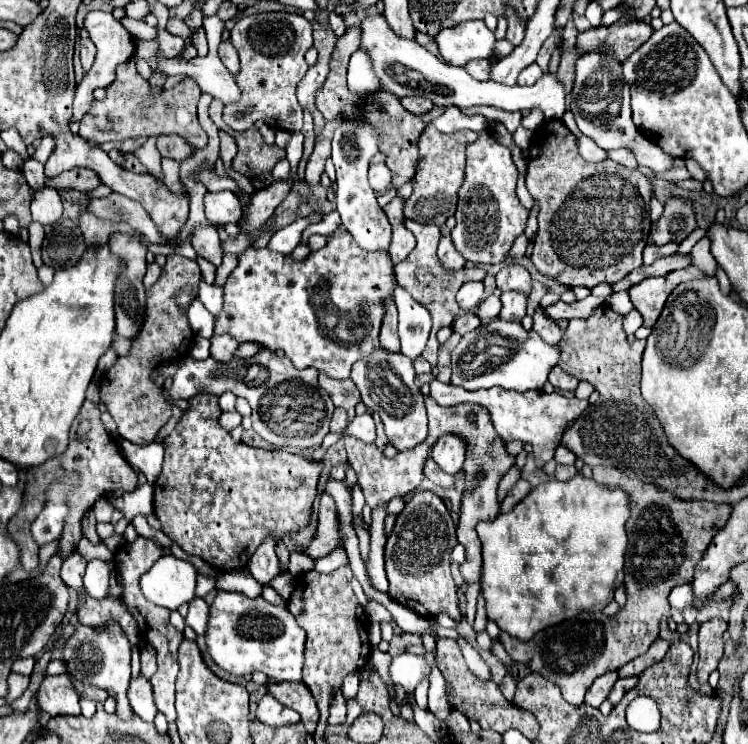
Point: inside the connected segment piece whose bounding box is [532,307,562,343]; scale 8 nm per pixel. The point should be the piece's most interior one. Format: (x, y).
(543, 324)

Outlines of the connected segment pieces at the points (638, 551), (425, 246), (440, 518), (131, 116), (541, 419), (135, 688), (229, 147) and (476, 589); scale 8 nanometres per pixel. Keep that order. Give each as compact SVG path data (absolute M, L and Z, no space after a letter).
M626 483L626 485L618 485L618 487L626 489L634 501L632 517L628 519L628 525L626 525L626 529L628 529L628 553L626 553L626 581L624 581L624 585L626 585L628 601L626 601L624 609L620 609L614 617L592 615L588 611L580 613L574 619L568 619L560 625L554 625L554 627L548 627L548 629L536 633L526 643L500 631L500 643L506 647L512 661L530 667L530 671L536 671L542 677L546 677L548 681L552 681L554 685L558 685L564 699L572 705L580 705L584 701L584 695L596 677L600 677L608 671L618 671L622 665L630 663L632 659L636 659L648 651L648 647L658 639L660 621L664 617L670 617L670 605L668 605L670 589L676 585L682 585L682 583L692 583L694 567L702 559L712 537L726 525L728 515L732 513L732 505L716 505L710 501L680 501L672 493L658 489L658 487L636 487L636 483L632 483L632 485Z
M404 221L406 227L414 233L416 237L416 247L414 251L402 261L396 265L396 279L398 283L410 293L410 297L414 301L418 301L420 305L424 305L430 315L432 315L432 331L430 331L430 339L426 343L426 349L422 353L424 359L430 361L430 365L434 367L436 365L436 353L438 353L438 341L436 341L436 331L442 327L442 325L448 325L452 323L460 309L456 307L456 293L458 289L468 283L468 281L484 281L486 277L486 271L478 265L472 265L472 267L464 267L464 269L458 269L458 271L448 271L440 265L440 259L436 255L436 249L438 249L438 237L440 237L440 227L436 225L420 225L416 221Z
M432 491L416 493L396 517L396 525L388 535L384 559L390 581L388 595L392 601L410 607L422 617L448 613L454 621L462 621L458 607L458 589L450 575L450 553L456 545L456 527L444 501Z
M126 61L118 67L118 75L112 81L112 85L106 87L106 99L94 101L90 111L80 121L80 135L94 145L106 143L106 141L124 141L124 139L136 139L136 137L150 137L150 135L180 135L188 141L188 145L204 147L208 143L208 137L204 129L198 123L196 117L196 103L202 95L198 83L190 77L174 85L170 91L156 93L152 99L152 105L148 109L140 109L140 103L150 95L148 83L138 75L134 61Z
M432 381L430 383L430 397L438 403L438 405L454 405L454 403L480 403L484 407L488 407L490 415L492 415L492 423L496 427L496 432L505 443L514 441L522 441L522 443L532 443L532 455L536 459L536 465L542 467L546 461L550 461L554 457L554 449L558 447L560 439L562 439L562 433L564 429L580 417L580 413L588 407L588 401L580 401L576 397L568 399L564 395L558 395L558 393L544 393L544 391L528 391L528 393L512 393L512 391L506 391L506 389L478 389L478 391L466 391L462 387L456 387L456 385L446 385L446 383L440 383L440 381Z
M136 677L130 681L130 689L128 689L128 699L130 705L134 709L134 713L144 719L146 723L154 723L154 717L158 713L154 701L152 701L152 691L150 691L150 681L144 677Z
M220 131L220 155L222 155L222 159L224 159L224 163L226 163L226 165L234 159L236 151L238 151L236 141L234 141L228 133Z
M480 583L468 584L466 588L466 599L467 599L467 611L466 614L468 617L468 622L472 625L474 622L474 617L476 615L476 605L477 599L480 592Z

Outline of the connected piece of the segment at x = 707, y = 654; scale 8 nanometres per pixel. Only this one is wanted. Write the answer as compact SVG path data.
M706 621L700 625L698 633L698 671L696 679L698 683L708 683L708 677L712 671L718 669L718 663L724 655L724 631L728 625L724 621Z

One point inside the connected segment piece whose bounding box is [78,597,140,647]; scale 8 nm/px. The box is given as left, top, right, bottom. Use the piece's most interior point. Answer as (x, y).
(97, 614)

